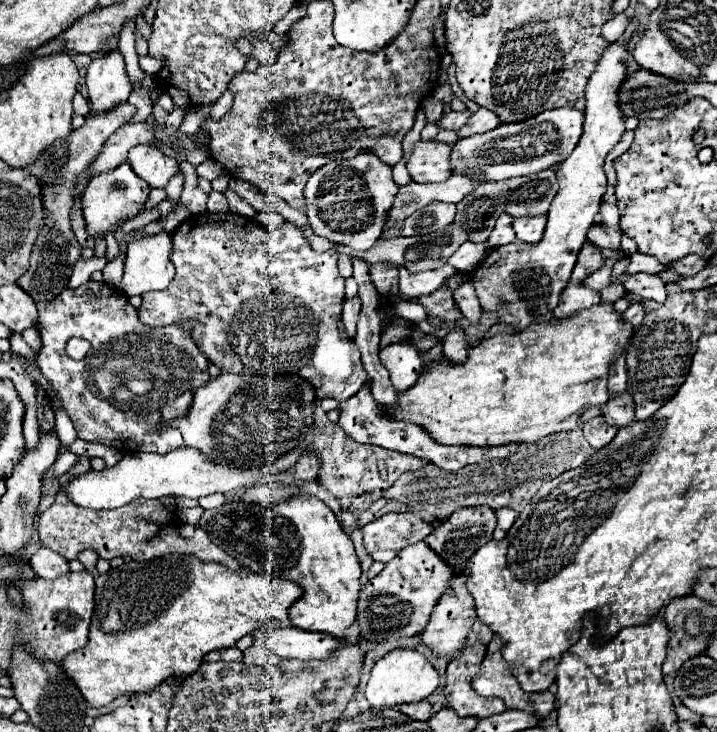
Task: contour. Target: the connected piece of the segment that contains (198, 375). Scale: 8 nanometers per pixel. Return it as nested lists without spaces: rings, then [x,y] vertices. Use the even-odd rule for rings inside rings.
[[[94,280],[76,290],[64,288],[56,300],[40,302],[36,306],[36,328],[40,326],[38,332],[42,338],[36,366],[58,394],[60,406],[72,420],[80,440],[133,453],[166,454],[182,446],[182,436],[178,430],[166,428],[162,434],[158,434],[156,426],[162,420],[168,422],[188,412],[196,388],[210,380],[208,358],[198,350],[190,338],[190,332],[186,332],[180,324],[148,328],[138,320],[138,310],[130,306],[128,298],[118,288],[110,288],[104,282]],[[72,336],[86,338],[92,344],[90,352],[82,360],[72,360],[64,352],[66,342]],[[122,356],[138,358],[142,368],[152,376],[118,376],[118,382],[110,384],[106,364],[112,358]],[[94,376],[98,376],[96,386]]]

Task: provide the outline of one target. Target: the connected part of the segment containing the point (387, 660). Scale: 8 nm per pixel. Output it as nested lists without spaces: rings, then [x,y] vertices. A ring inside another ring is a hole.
[[[396,648],[374,664],[366,686],[366,698],[374,710],[388,710],[428,698],[438,688],[438,684],[440,684],[438,672],[424,654],[412,648]]]

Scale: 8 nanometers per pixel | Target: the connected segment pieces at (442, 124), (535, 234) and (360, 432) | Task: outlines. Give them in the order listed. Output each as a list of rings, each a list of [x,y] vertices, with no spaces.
[[[464,110],[464,112],[448,112],[444,114],[440,120],[438,120],[438,128],[440,130],[458,130],[462,124],[466,124],[466,120],[470,118],[470,110]]]
[[[536,216],[536,218],[514,218],[514,232],[520,240],[536,244],[542,240],[544,228],[546,228],[546,216]]]
[[[360,388],[360,392],[356,392],[356,396],[352,396],[352,400],[348,402],[340,402],[340,420],[338,424],[344,428],[344,432],[348,432],[350,438],[354,438],[356,442],[364,442],[364,444],[374,444],[374,446],[384,446],[388,450],[394,452],[404,452],[404,454],[412,454],[418,458],[426,458],[432,464],[436,464],[442,470],[460,470],[468,464],[474,462],[482,462],[482,460],[494,460],[494,458],[508,458],[518,450],[518,444],[506,444],[506,446],[486,446],[486,448],[478,448],[478,446],[442,446],[438,442],[434,442],[424,428],[416,426],[416,424],[408,424],[408,422],[396,422],[392,418],[388,418],[380,406],[374,402],[370,388]]]

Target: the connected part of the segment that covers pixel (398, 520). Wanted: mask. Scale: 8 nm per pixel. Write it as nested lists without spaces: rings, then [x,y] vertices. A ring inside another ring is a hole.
[[[384,514],[362,528],[368,554],[378,562],[390,562],[402,548],[424,540],[432,524],[418,514]]]

